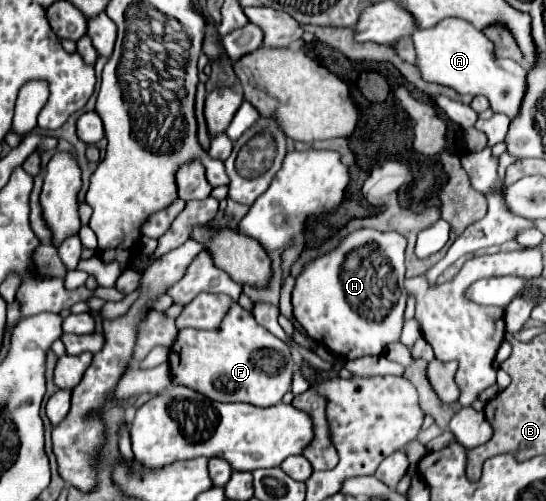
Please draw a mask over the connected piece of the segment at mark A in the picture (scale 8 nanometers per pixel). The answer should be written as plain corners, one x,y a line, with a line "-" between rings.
442,19
442,23
436,23
430,29
416,29
412,39
416,47
414,65
422,79
450,87
462,95
484,95
490,101
492,111
504,113
510,119
518,115
522,93
526,91
526,67
510,59
496,59
492,41
474,25
464,19

